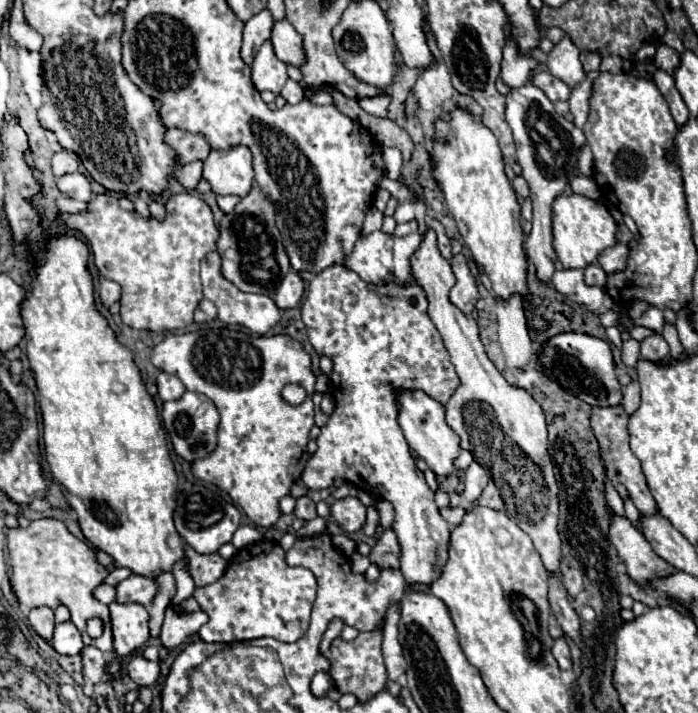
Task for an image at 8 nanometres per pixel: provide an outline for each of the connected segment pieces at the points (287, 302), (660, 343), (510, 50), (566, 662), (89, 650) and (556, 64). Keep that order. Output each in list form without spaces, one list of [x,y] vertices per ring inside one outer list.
[[[290,271],[284,277],[282,285],[278,287],[274,301],[276,301],[276,305],[280,309],[290,309],[290,307],[294,307],[294,305],[300,303],[302,293],[304,293],[304,281],[302,281],[302,277],[296,271]]]
[[[652,333],[648,335],[642,343],[640,343],[640,357],[642,359],[666,359],[666,355],[670,353],[668,343],[664,341],[664,337],[660,333]]]
[[[508,39],[506,47],[504,47],[504,61],[502,61],[502,81],[508,87],[522,87],[528,83],[528,75],[530,71],[536,67],[538,63],[532,61],[532,57],[526,57],[520,53],[518,43],[514,39]]]
[[[556,639],[556,641],[554,641],[552,651],[554,651],[554,657],[556,657],[556,661],[558,661],[558,665],[560,665],[560,669],[562,669],[562,671],[572,669],[570,645],[568,645],[568,641],[566,641],[566,639]]]
[[[84,647],[82,649],[82,665],[84,665],[84,675],[92,683],[102,681],[106,673],[106,657],[100,649],[96,647]]]
[[[564,35],[548,53],[548,61],[546,61],[548,71],[562,79],[570,89],[574,89],[578,83],[582,83],[586,79],[586,71],[580,63],[580,49],[572,43],[572,39],[568,35]]]

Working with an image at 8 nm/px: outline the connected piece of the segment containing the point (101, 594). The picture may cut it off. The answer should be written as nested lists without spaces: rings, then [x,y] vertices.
[[[102,583],[102,585],[100,585],[96,591],[94,591],[94,597],[96,597],[98,601],[102,601],[102,603],[110,605],[110,603],[116,599],[116,589],[114,589],[112,585]]]

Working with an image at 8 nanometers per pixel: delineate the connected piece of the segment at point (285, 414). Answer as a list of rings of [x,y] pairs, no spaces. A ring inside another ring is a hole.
[[[198,329],[184,335],[168,335],[162,343],[158,343],[152,351],[152,363],[176,377],[182,379],[188,391],[208,395],[220,413],[220,429],[218,429],[218,447],[206,459],[194,461],[192,471],[198,479],[208,481],[224,489],[232,501],[242,507],[242,511],[254,521],[262,523],[262,527],[272,527],[282,517],[280,499],[290,493],[294,481],[300,479],[306,461],[308,461],[308,441],[310,429],[314,427],[314,383],[316,377],[310,369],[310,355],[304,347],[288,335],[250,335],[238,329]],[[288,383],[300,383],[308,397],[302,405],[292,407],[282,401],[280,391]]]

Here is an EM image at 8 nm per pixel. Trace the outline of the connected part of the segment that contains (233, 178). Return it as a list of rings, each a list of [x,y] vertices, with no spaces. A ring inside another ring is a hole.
[[[212,149],[208,159],[204,161],[202,177],[212,185],[216,195],[238,195],[246,197],[254,185],[254,167],[252,167],[252,153],[250,151],[222,151]]]

